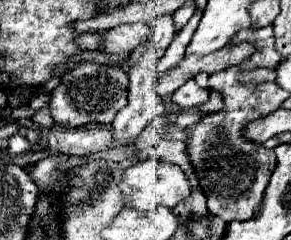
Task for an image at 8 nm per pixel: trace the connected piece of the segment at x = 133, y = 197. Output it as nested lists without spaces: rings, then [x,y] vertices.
[[[158,159],[138,161],[136,165],[128,167],[120,187],[126,197],[126,203],[132,209],[142,209],[142,211],[156,207],[156,205],[164,205],[168,209],[174,209],[180,201],[190,197],[190,181],[186,179],[184,171],[178,165],[170,165],[170,163],[158,161]]]

